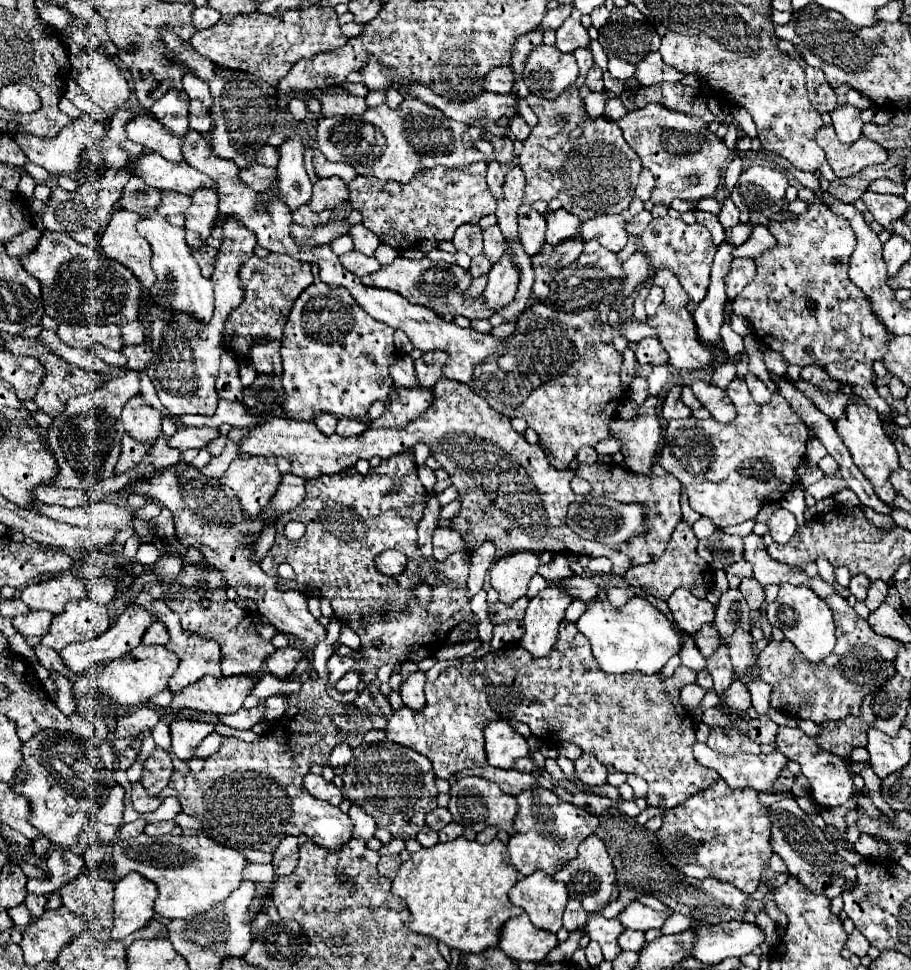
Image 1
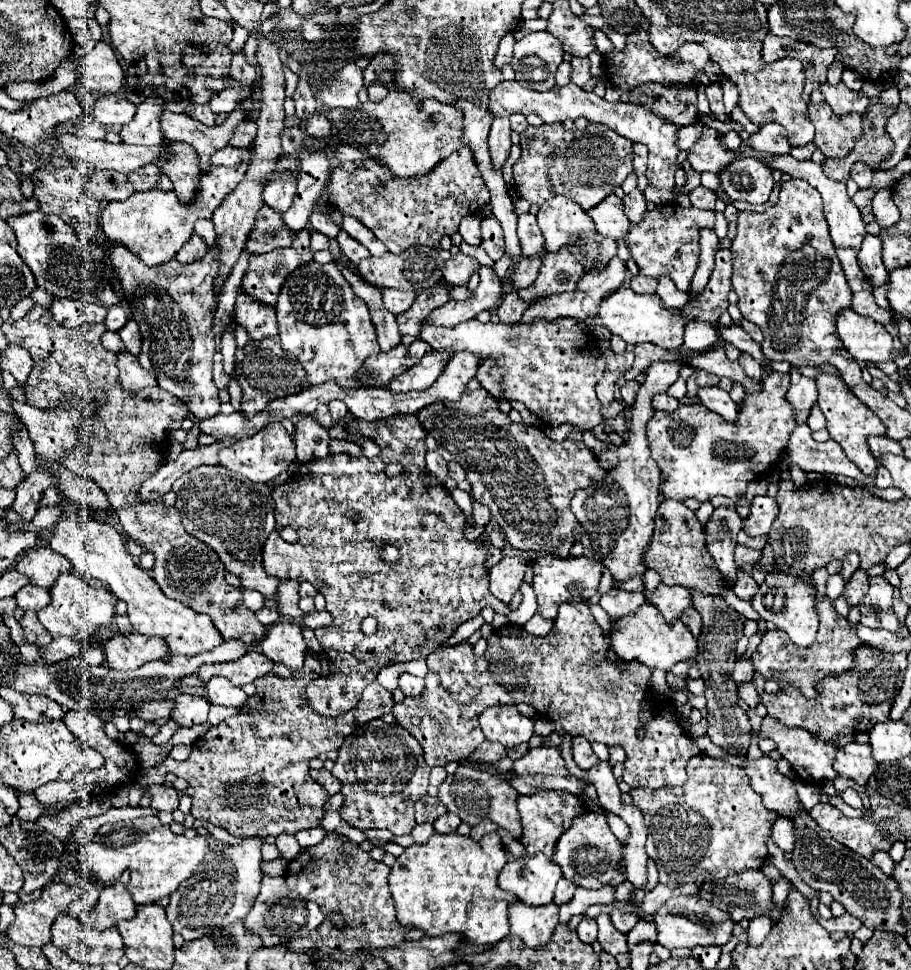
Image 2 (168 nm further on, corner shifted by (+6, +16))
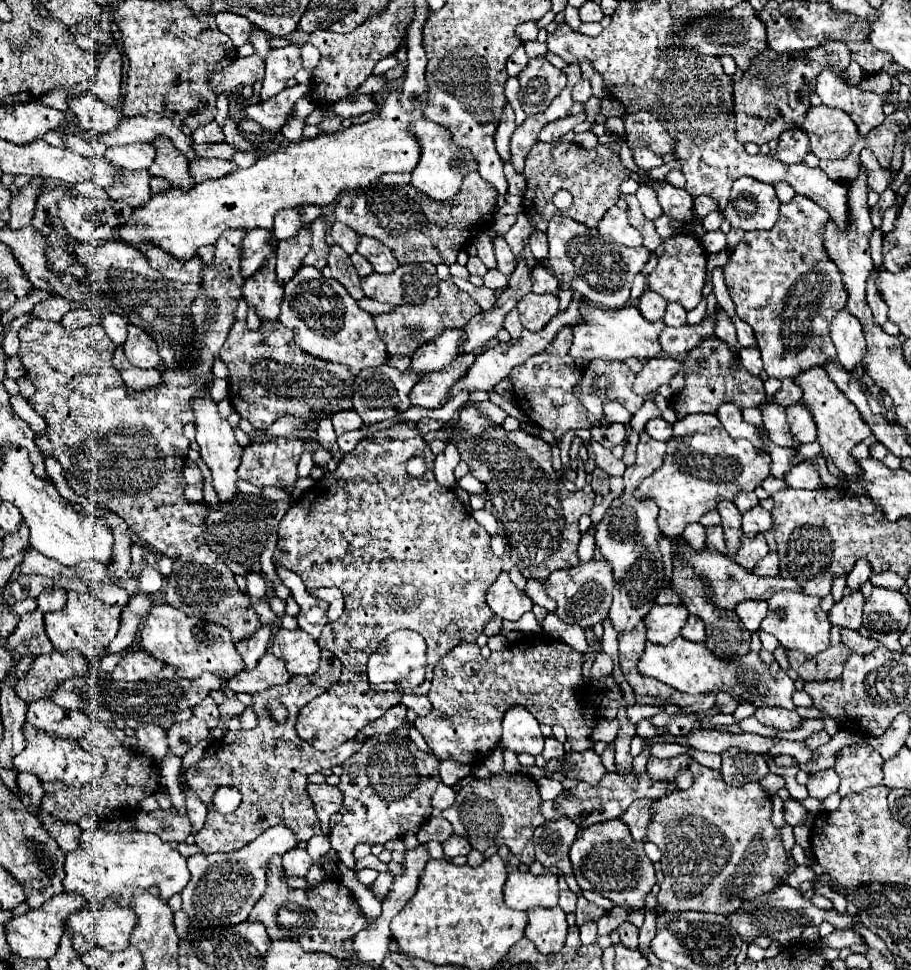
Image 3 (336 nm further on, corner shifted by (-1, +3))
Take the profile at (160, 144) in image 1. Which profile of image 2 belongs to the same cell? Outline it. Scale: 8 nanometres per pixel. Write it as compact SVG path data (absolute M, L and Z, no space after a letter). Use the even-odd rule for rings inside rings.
M101 96L93 102L93 110L95 110L95 118L101 124L115 126L115 128L121 128L127 122L131 122L137 112L137 108L121 96Z

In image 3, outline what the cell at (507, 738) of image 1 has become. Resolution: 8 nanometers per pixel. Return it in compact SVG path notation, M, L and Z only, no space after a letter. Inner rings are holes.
M510 707L502 719L502 745L512 753L542 753L540 723L526 707Z

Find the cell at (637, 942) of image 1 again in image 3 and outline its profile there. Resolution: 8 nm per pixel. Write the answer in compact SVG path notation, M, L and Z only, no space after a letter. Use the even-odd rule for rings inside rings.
M622 923L618 927L618 933L620 933L620 943L628 949L638 949L638 927L632 925L632 923Z

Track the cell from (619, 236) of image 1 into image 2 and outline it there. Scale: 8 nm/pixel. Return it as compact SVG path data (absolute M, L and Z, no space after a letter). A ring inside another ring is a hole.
M615 194L607 196L595 208L587 210L587 214L595 222L595 230L601 236L607 236L607 238L613 238L613 240L625 238L625 234L631 228L631 222L623 214L623 202Z

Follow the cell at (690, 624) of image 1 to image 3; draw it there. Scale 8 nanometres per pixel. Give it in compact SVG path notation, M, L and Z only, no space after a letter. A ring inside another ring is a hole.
M654 605L644 617L646 639L656 645L668 645L684 627L688 611L684 605Z

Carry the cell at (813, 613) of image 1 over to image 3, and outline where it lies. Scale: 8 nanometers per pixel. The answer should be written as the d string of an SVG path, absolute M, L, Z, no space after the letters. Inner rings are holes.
M780 591L768 601L768 615L762 621L762 631L774 635L786 649L802 651L808 657L824 651L830 645L830 621L828 613L820 609L820 599L798 591Z

